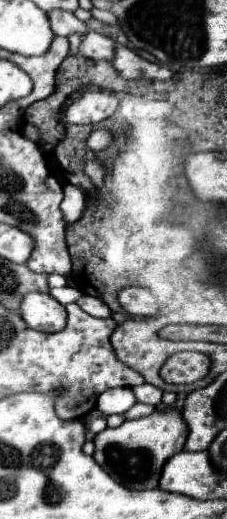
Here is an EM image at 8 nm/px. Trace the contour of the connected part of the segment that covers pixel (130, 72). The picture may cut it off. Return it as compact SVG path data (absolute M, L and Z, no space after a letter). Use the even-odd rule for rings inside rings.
M117 46L117 54L113 58L113 66L121 78L127 80L171 80L173 72L167 66L159 66L147 62L133 50L125 46Z

